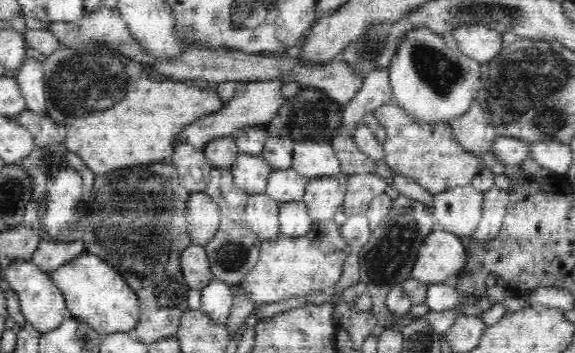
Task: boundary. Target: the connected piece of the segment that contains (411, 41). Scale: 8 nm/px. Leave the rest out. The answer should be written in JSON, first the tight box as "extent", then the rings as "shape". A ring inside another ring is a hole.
{"extent":[388,28,485,123],"shape":[[[426,28],[403,34],[399,48],[388,66],[392,96],[413,119],[448,123],[469,110],[476,98],[473,84],[481,80],[485,65],[463,54],[446,36]]]}

